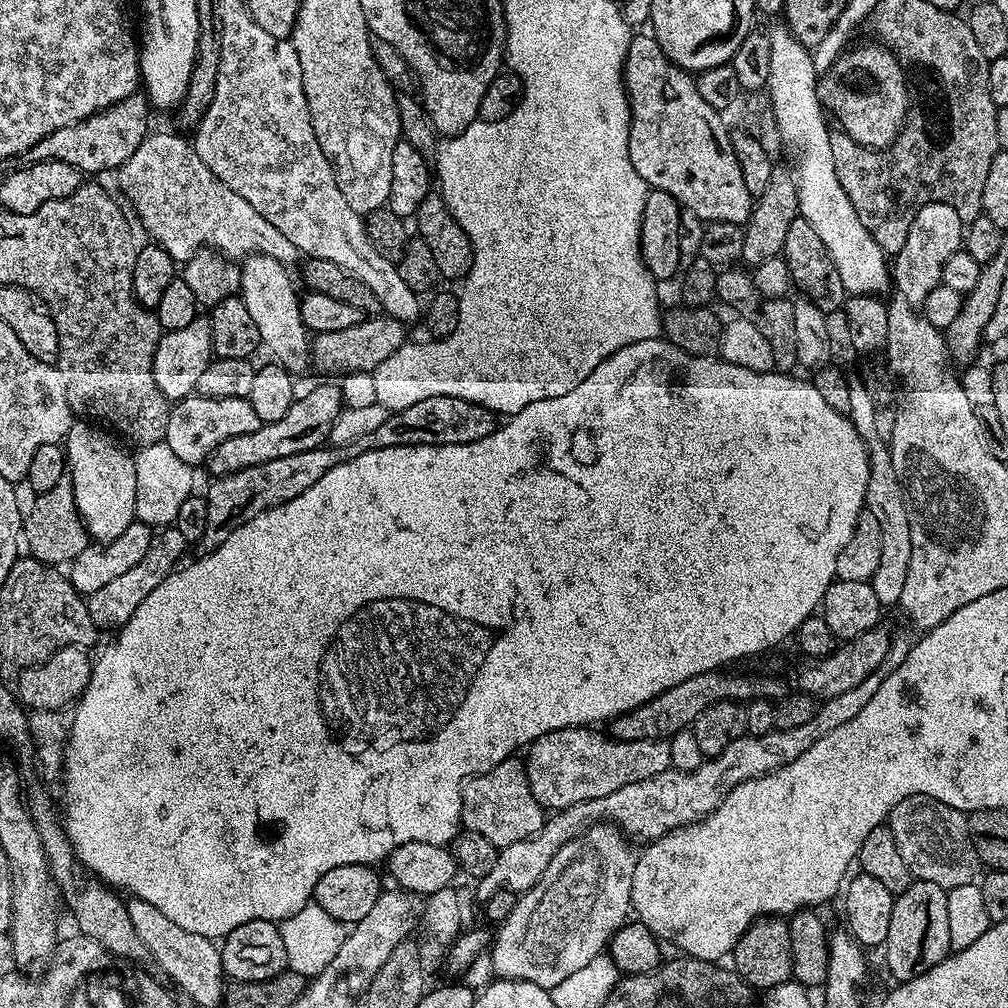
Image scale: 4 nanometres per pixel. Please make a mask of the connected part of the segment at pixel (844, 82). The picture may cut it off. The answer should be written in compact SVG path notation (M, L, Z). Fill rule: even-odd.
M879 42L864 44L861 48L849 47L837 58L828 72L819 77L820 102L830 113L831 119L836 120L841 129L857 143L870 150L882 150L896 140L904 117L908 114L910 103L910 85L906 73L896 55Z

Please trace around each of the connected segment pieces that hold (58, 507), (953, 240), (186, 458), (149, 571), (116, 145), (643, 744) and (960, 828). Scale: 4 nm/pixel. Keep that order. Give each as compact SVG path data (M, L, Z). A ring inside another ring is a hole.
M70 479L59 480L50 490L35 497L32 509L22 520L22 540L28 543L27 555L49 566L63 566L78 558L90 547L90 535L76 506L74 486Z
M927 204L918 210L918 214L910 226L906 246L902 246L902 250L895 253L894 256L895 287L900 294L907 296L913 306L923 305L924 300L927 299L930 293L935 288L941 287L946 262L950 262L950 258L955 252L961 251L962 245L965 243L965 233L966 226L961 222L958 210L954 210L954 206L949 204Z
M193 394L171 405L163 443L168 444L182 462L199 466L211 457L218 446L222 446L222 442L242 434L254 434L260 426L258 414L254 414L254 406L250 406L246 398L210 398Z
M175 526L165 527L161 532L164 533L161 536L159 533L155 537L146 558L142 558L142 562L137 562L133 568L126 570L122 578L114 578L114 582L106 582L102 590L94 590L87 597L88 610L93 616L93 622L100 630L123 628L124 623L134 614L134 610L138 610L142 598L146 598L146 594L150 594L150 590L158 586L158 582L162 582L170 573L176 571L178 565L185 559L183 558L184 551L189 545L186 538L182 538L181 532Z
M133 94L120 99L99 112L89 116L87 120L79 120L70 126L62 126L62 130L54 130L46 138L42 138L27 152L29 161L57 160L66 162L77 168L81 174L88 172L108 172L118 170L138 150L138 146L149 135L148 112L150 105L143 95Z
M586 726L548 731L527 747L528 756L524 758L527 780L534 798L544 810L561 810L594 799L605 799L608 794L621 790L622 786L641 783L673 767L672 745L667 739L613 740L611 735L598 732Z
M911 796L894 806L886 827L894 834L902 862L906 862L915 879L938 882L938 886L945 890L973 883L977 879L976 871L981 871L982 865L965 813L929 796Z

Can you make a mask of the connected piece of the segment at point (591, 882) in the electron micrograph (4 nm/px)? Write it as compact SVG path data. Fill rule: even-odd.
M604 822L601 824L601 828L592 828L589 832L586 832L587 830L581 831L563 844L551 858L537 884L517 899L516 905L510 910L509 916L499 925L500 933L498 931L495 933L490 945L493 970L499 979L525 980L528 983L536 983L538 986L550 990L554 986L558 986L558 982L566 982L566 978L570 978L570 974L578 974L578 970L582 970L586 966L586 962L590 962L595 956L601 955L609 947L612 935L624 927L629 919L632 907L632 875L636 865L636 856L634 851L632 852L631 846L627 844L629 841L611 823Z

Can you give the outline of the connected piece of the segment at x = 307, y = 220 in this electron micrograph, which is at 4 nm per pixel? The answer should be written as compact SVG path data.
M228 4L224 8L224 13L218 16L218 39L220 41L220 65L218 66L218 78L216 79L216 93L210 102L210 106L204 111L204 116L200 119L200 123L195 125L196 140L194 139L194 147L198 158L202 158L202 162L206 162L206 166L224 185L230 190L234 190L234 194L238 194L242 198L246 198L246 202L250 202L250 206L254 206L254 210L258 210L258 214L262 214L262 218L266 218L266 222L270 222L270 226L278 226L278 230L282 230L282 234L286 234L286 238L290 238L290 242L296 248L297 253L308 255L312 260L325 260L326 262L334 262L342 268L342 270L353 275L354 278L360 279L373 291L377 296L379 307L383 309L389 317L401 322L409 322L408 320L421 319L422 316L422 300L414 291L410 290L410 286L406 286L406 282L402 282L399 267L389 257L383 256L378 250L374 250L374 246L368 237L368 230L365 221L362 219L361 213L350 210L350 202L346 202L346 198L342 198L342 190L338 190L338 182L332 173L330 162L326 158L326 154L322 154L322 150L318 146L318 138L314 134L314 126L310 122L310 110L306 106L306 94L302 90L302 66L298 66L298 54L291 50L283 52L278 41L271 37L262 27L255 24L252 17L247 11L235 8L234 5Z

